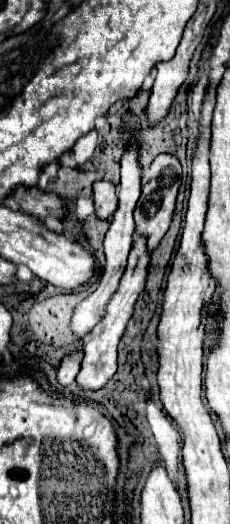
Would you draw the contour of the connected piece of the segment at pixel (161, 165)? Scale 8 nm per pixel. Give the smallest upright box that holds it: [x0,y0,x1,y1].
[133,154,181,252]

